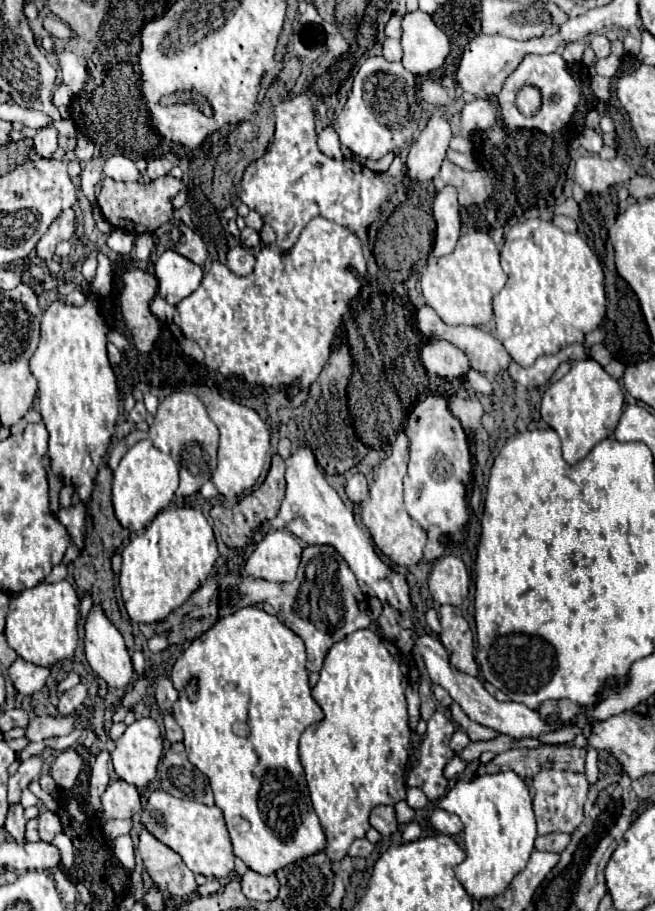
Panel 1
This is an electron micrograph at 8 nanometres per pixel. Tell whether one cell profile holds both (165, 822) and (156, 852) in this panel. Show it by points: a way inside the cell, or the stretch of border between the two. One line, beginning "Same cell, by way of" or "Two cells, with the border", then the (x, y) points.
Two cells, with the border (143, 828), (156, 837), (158, 841), (176, 851), (184, 860), (184, 863), (186, 863), (188, 869), (195, 874)

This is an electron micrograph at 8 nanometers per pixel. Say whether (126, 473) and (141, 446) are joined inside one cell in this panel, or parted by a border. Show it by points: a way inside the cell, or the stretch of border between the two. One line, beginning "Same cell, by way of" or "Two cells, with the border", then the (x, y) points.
Same cell, by way of (123, 467)

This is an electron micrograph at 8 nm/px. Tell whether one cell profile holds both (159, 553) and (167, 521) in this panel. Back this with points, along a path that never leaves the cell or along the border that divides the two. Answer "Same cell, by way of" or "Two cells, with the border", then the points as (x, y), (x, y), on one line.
Same cell, by way of (164, 537)

